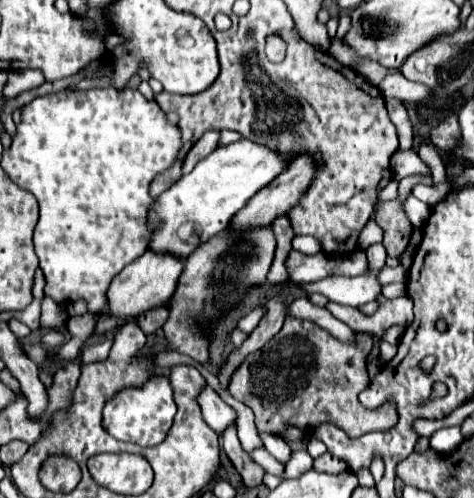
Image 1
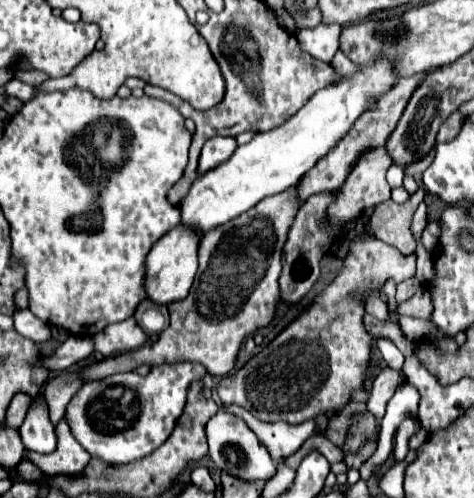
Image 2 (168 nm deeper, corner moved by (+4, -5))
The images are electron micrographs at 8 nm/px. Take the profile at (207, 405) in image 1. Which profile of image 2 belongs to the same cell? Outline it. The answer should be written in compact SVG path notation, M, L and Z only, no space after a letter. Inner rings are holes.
M219 410L205 428L207 442L209 442L209 458L215 462L215 466L227 474L233 474L235 478L241 478L245 482L253 480L271 480L277 472L273 458L269 456L267 448L261 444L261 440L249 430L249 426L239 418L231 416L223 410Z

